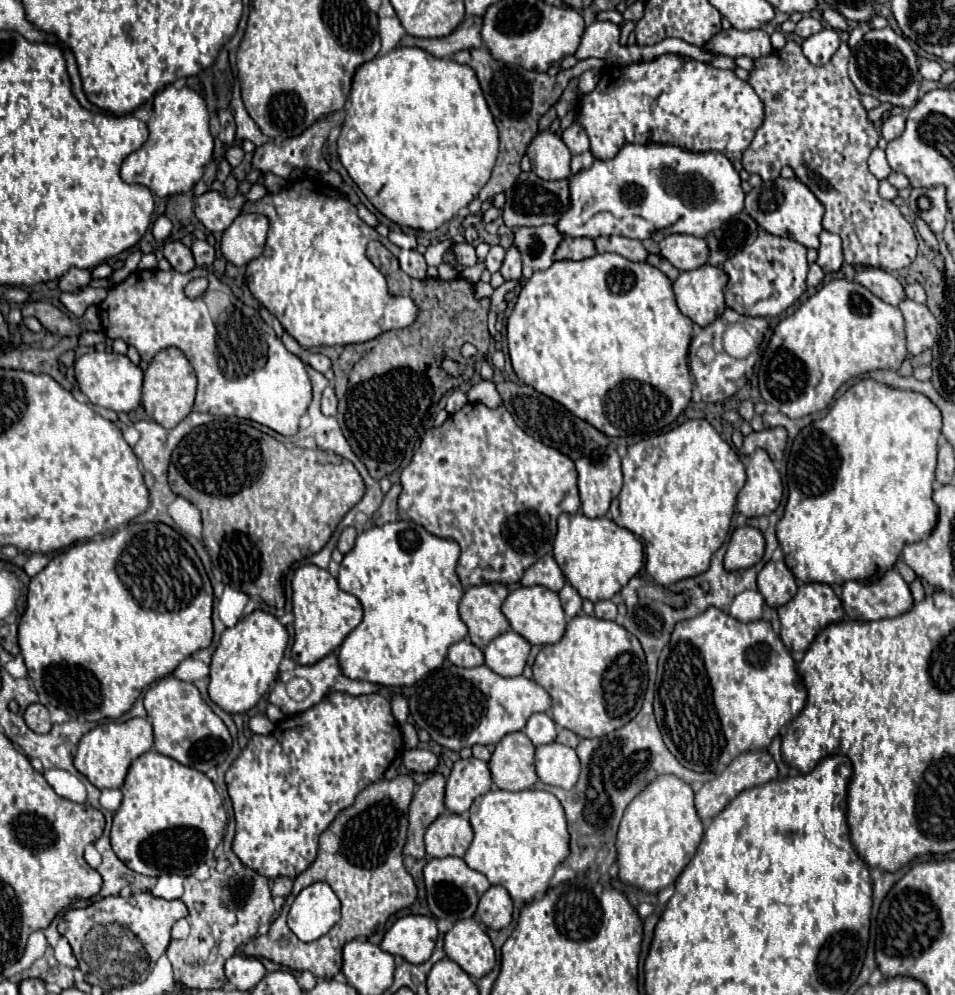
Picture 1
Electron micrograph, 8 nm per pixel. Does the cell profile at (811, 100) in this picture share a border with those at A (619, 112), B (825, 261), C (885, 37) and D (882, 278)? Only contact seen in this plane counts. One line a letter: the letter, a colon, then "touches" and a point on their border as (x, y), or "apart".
A: touches (763, 116)
B: touches (840, 239)
C: touches (849, 77)
D: touches (878, 268)

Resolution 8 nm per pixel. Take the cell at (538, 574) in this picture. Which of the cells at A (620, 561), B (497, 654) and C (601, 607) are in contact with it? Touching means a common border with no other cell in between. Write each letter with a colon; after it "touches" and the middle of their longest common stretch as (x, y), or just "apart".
A: touches (559, 566)
B: apart
C: apart

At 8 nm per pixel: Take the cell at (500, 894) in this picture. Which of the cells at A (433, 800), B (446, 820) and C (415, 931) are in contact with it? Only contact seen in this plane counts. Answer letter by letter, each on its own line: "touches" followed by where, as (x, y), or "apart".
A: apart
B: apart
C: apart

